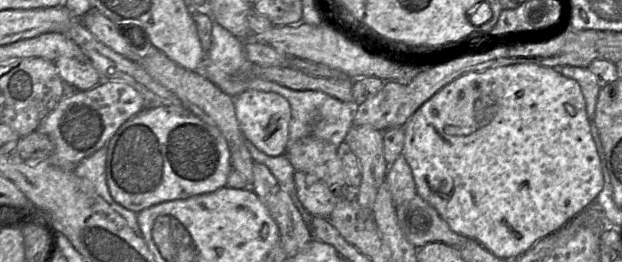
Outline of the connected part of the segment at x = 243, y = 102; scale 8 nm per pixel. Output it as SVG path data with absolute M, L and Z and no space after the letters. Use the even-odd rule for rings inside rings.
M249 90L234 99L235 113L246 140L268 156L285 154L289 139L291 107L289 102L274 92Z

